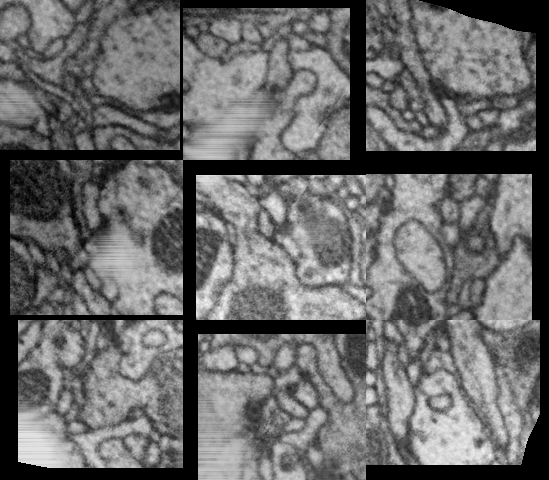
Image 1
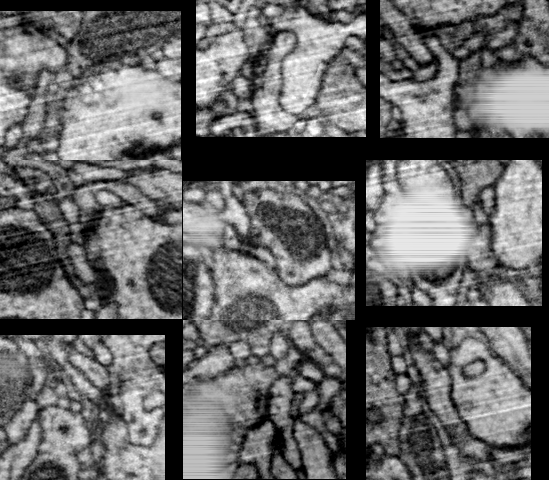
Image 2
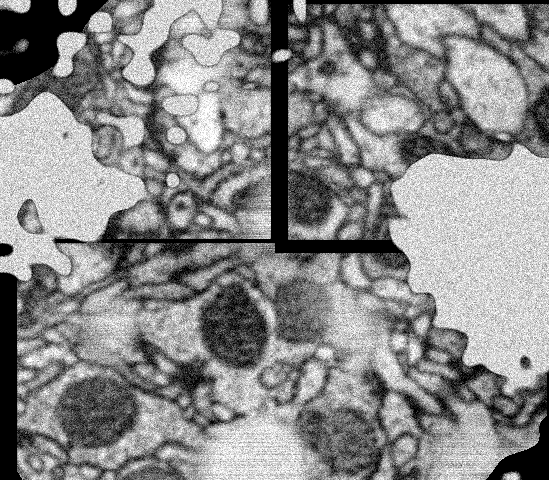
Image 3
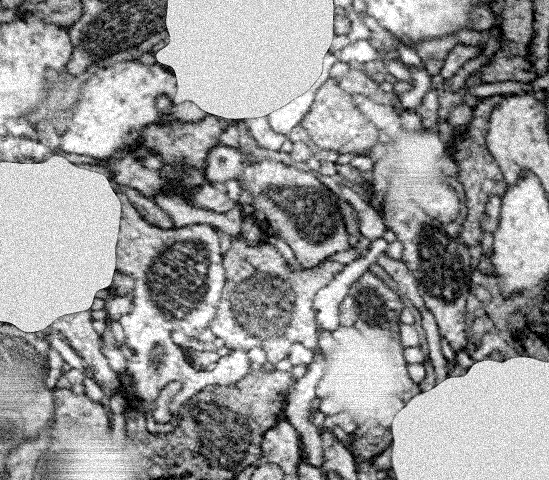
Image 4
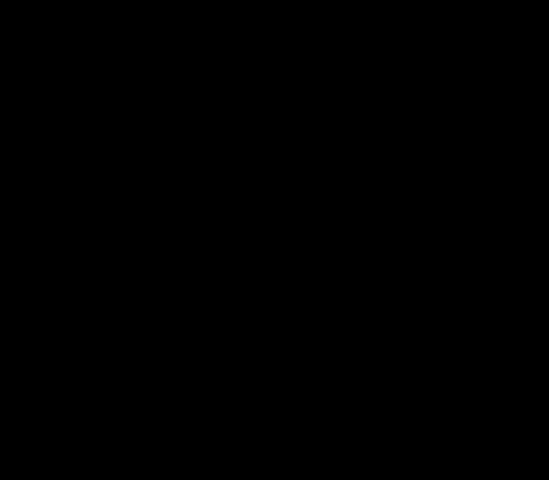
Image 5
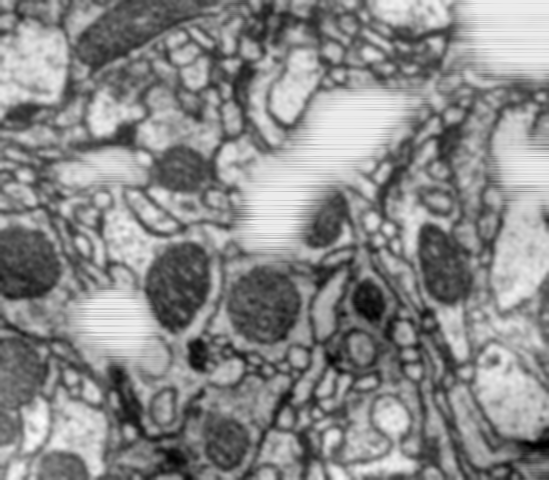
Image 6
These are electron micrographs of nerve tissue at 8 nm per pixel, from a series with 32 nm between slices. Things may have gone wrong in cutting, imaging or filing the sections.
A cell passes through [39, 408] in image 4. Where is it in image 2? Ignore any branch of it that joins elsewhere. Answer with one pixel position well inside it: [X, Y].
[18, 427]

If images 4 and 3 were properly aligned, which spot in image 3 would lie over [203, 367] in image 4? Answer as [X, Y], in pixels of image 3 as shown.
[288, 397]

